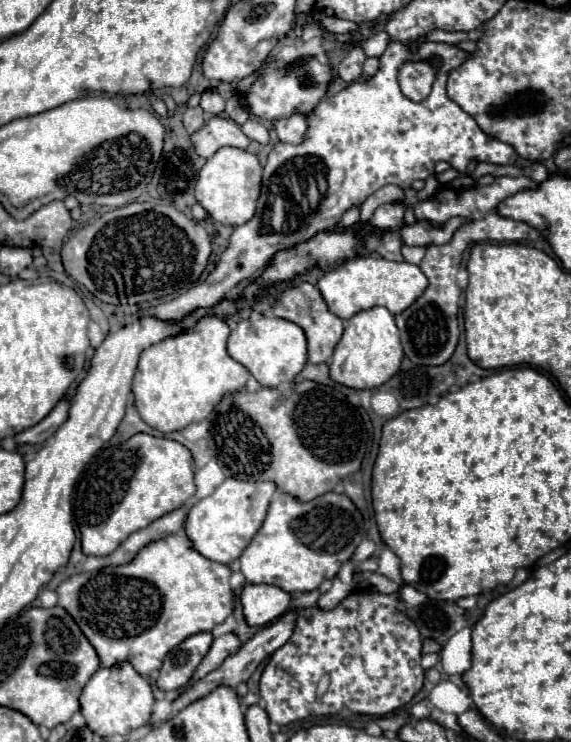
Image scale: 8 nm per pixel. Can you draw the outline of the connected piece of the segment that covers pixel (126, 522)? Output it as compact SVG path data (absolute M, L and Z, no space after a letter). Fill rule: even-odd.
M135 434L119 446L101 450L85 468L75 490L75 522L81 532L83 554L107 556L129 534L183 506L195 494L191 452L169 438Z

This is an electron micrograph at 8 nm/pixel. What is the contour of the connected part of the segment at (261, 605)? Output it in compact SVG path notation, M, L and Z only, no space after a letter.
M247 584L241 594L241 602L249 626L267 626L289 610L291 594L279 586Z

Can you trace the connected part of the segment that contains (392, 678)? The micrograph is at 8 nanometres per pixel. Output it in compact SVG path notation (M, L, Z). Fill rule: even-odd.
M357 590L335 610L325 612L317 606L305 608L295 622L291 638L271 656L261 676L259 690L265 700L269 720L279 726L287 726L309 716L337 714L343 708L355 714L383 716L405 706L421 690L425 672L421 668L421 634L417 626L397 610L397 604L397 594Z

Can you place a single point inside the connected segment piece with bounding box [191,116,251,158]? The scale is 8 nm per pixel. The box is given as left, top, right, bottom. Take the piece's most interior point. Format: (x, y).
(218, 132)

